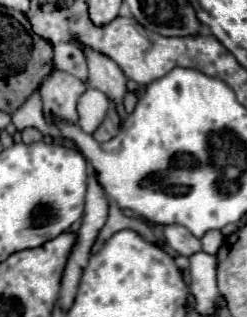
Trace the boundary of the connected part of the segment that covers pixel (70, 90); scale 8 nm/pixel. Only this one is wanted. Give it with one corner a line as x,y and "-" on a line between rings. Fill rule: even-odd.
53,71
43,81
43,87
39,87
45,117
53,113
67,119
69,123
77,123
77,101
85,93
85,89
87,85
81,79
65,71

